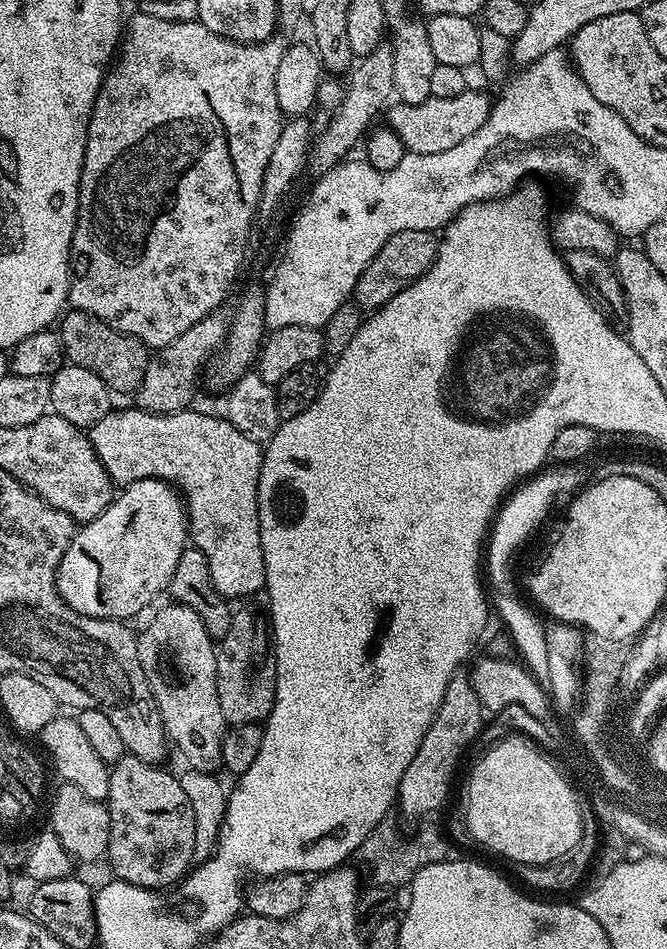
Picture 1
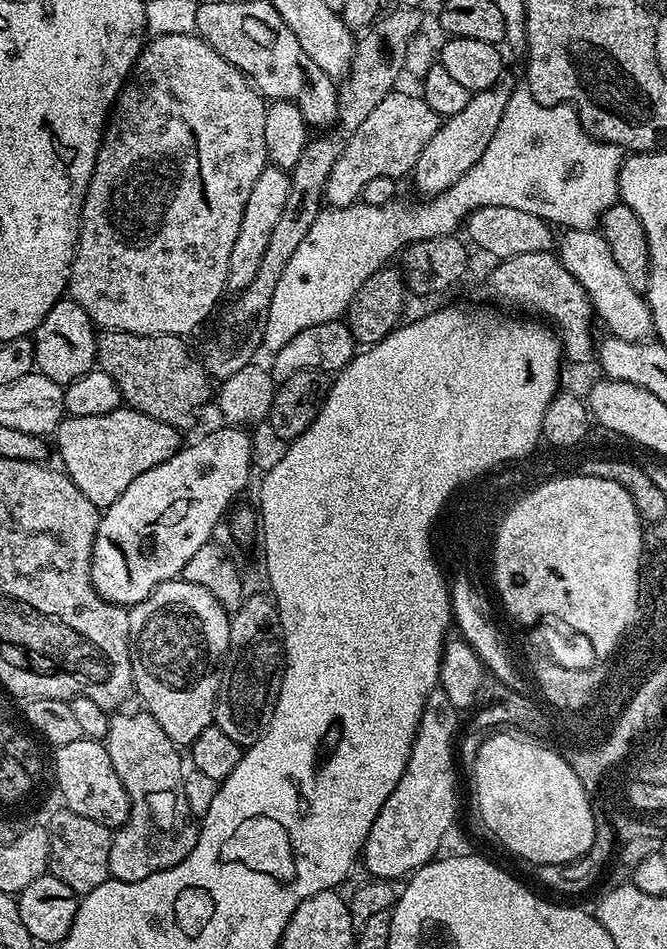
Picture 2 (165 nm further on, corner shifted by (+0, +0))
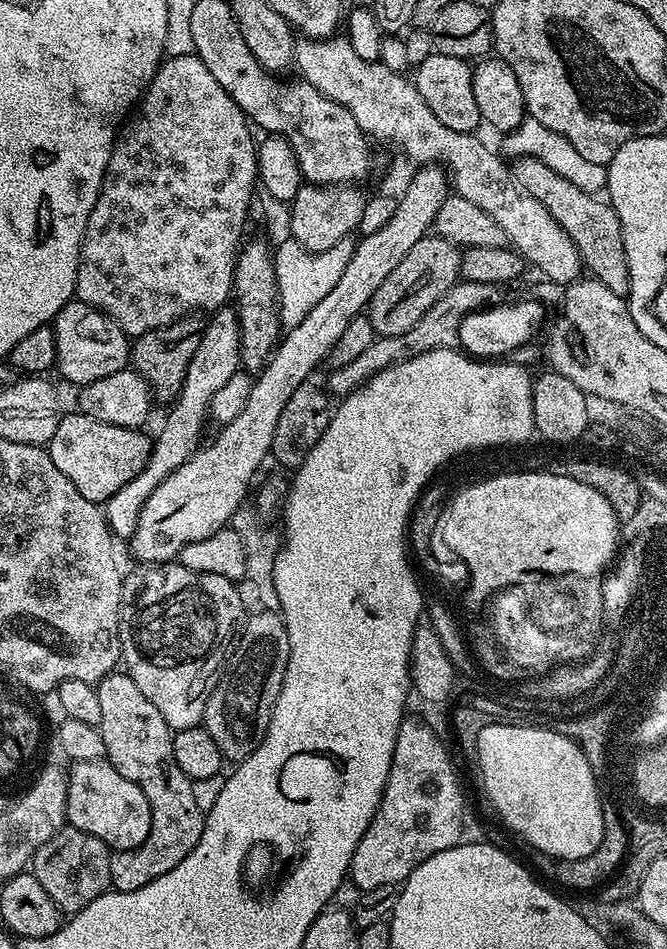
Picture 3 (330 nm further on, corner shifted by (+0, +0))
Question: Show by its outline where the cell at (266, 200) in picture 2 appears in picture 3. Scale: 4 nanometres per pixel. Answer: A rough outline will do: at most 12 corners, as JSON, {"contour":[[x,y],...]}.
{"contour":[[235,307],[207,317],[146,466],[103,505],[131,537],[146,498],[201,447],[210,398],[241,371]]}

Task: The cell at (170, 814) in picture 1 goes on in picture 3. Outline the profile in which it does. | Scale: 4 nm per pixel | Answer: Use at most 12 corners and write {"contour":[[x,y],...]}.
{"contour":[[124,670],[100,679],[108,763],[150,802],[146,842],[112,852],[112,888],[170,874],[206,814],[173,729]]}

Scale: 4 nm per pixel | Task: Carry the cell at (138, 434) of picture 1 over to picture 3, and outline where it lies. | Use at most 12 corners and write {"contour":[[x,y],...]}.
{"contour":[[73,410],[46,447],[103,505],[146,466],[153,437]]}

